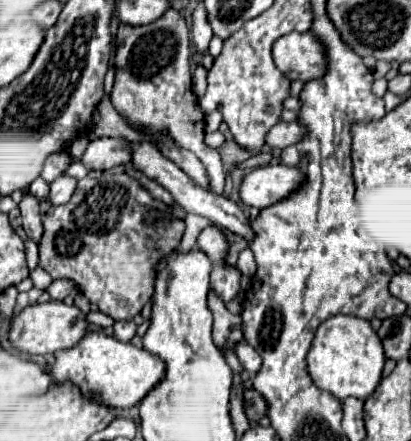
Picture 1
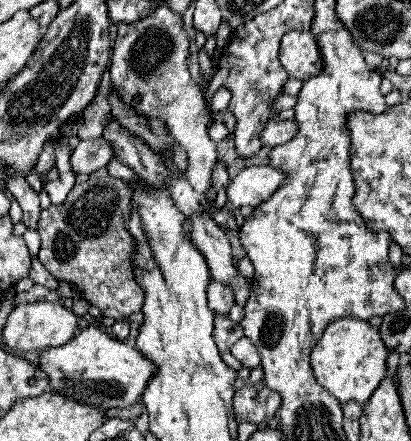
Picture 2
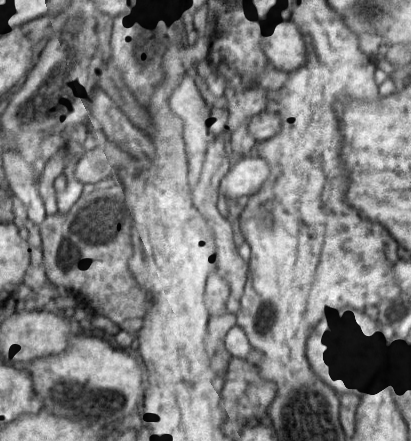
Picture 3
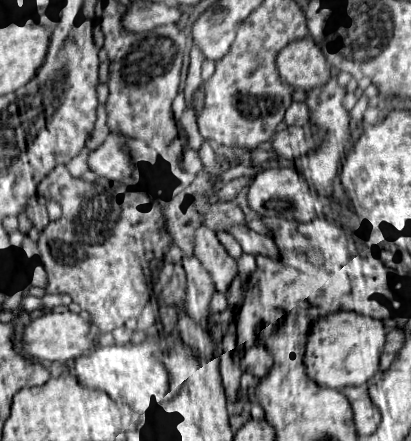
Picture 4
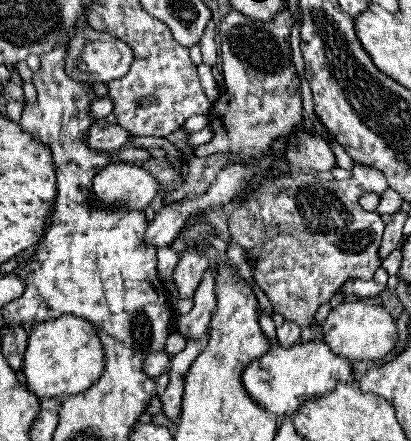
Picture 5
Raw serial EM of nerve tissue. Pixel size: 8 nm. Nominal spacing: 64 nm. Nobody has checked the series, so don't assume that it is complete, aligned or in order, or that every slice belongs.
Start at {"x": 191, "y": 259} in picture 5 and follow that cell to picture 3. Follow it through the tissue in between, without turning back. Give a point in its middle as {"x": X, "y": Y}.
{"x": 217, "y": 296}

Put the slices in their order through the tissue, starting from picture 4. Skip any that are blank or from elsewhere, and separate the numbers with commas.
4, 5, 1, 2, 3

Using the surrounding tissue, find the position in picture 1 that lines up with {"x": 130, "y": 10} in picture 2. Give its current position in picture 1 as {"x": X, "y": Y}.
{"x": 130, "y": 12}

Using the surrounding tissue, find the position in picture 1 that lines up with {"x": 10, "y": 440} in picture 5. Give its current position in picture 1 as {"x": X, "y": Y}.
{"x": 391, "y": 439}

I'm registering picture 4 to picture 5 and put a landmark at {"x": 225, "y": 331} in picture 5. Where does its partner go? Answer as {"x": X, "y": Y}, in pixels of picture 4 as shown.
{"x": 180, "y": 335}

